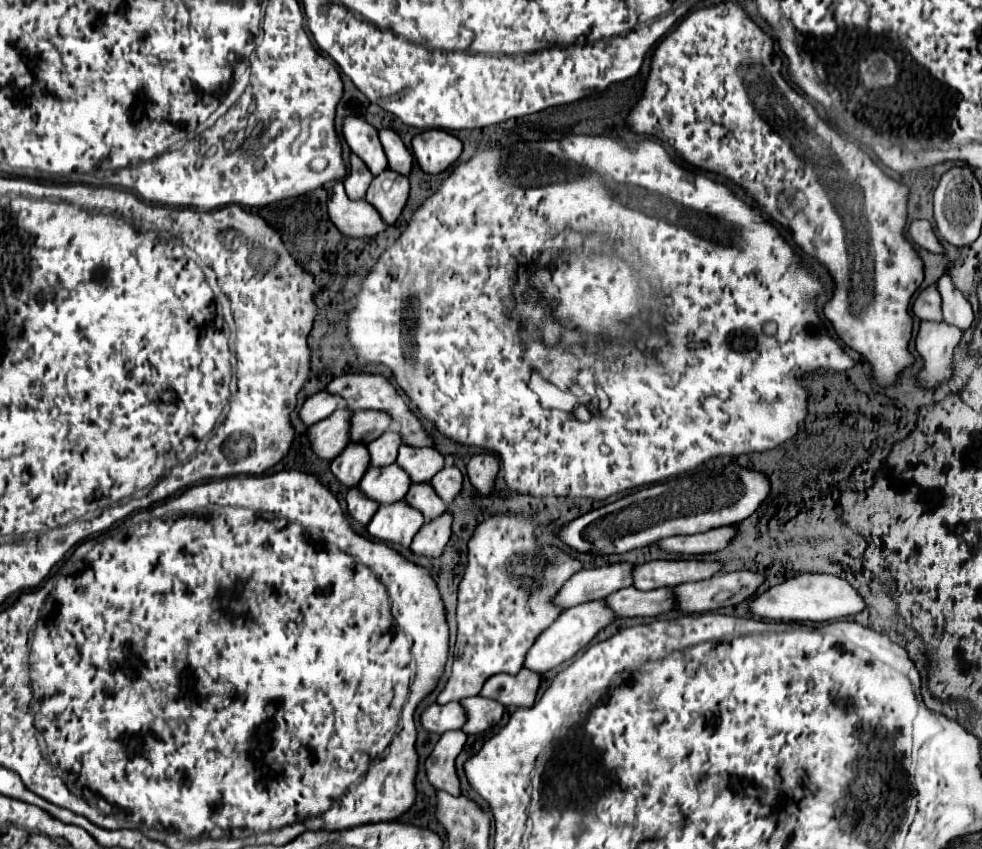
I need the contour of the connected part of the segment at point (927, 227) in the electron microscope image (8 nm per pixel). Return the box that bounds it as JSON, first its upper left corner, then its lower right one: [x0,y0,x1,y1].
[908,221,942,253]

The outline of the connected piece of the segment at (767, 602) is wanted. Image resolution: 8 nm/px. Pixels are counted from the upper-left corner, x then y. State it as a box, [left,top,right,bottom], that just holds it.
[748,573,864,621]

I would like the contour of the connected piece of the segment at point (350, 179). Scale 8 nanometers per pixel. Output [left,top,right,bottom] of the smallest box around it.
[344,155,374,199]

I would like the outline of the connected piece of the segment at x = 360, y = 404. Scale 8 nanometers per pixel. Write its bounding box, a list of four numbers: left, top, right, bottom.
[326,375,430,447]

